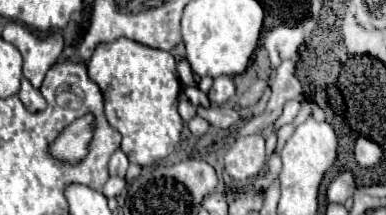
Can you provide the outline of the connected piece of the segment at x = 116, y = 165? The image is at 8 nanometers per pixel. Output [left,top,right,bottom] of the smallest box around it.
[110,149,128,177]

